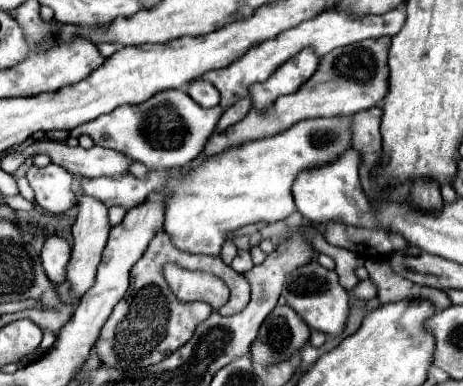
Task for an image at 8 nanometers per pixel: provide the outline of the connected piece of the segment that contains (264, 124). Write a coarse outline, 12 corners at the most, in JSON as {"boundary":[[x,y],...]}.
{"boundary":[[391,37],[333,49],[297,93],[211,135],[191,165],[389,91]]}

